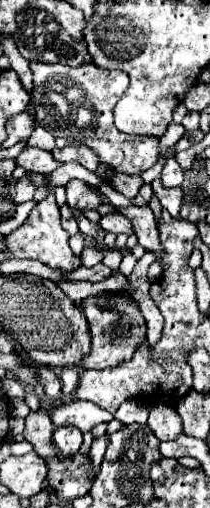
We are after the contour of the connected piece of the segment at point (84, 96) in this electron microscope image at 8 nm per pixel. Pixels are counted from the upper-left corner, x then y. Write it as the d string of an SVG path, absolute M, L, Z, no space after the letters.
M33 61L31 71L37 121L47 131L53 133L57 147L81 141L101 157L101 163L107 163L115 171L127 175L143 173L157 163L159 159L157 137L131 137L127 133L119 133L119 129L113 123L113 107L129 85L127 73L99 69L95 63L85 63L73 69L59 63L41 61Z

